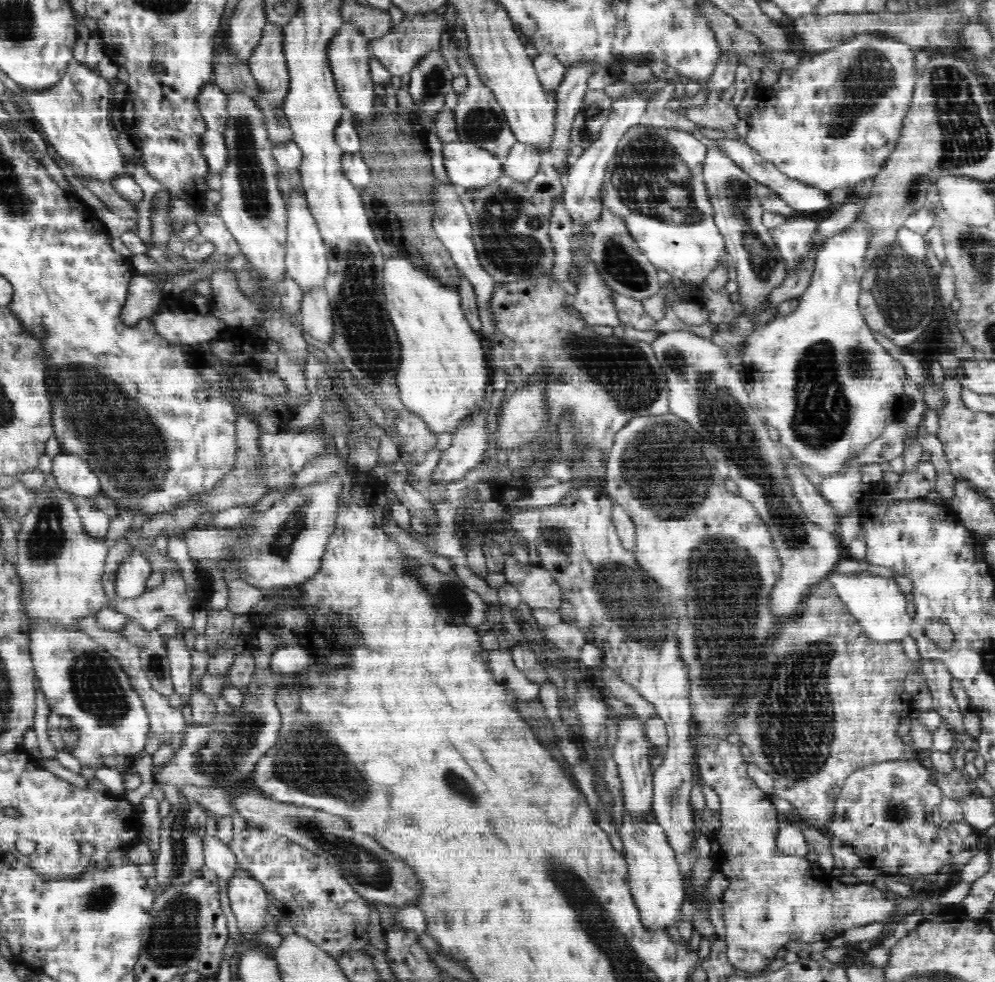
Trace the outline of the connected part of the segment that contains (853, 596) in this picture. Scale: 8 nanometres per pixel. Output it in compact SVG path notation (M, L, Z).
M836 570L828 577L837 595L845 602L847 609L858 619L864 634L872 640L888 644L901 641L909 635L911 618L906 613L906 595L893 579L881 578L868 572L840 574Z

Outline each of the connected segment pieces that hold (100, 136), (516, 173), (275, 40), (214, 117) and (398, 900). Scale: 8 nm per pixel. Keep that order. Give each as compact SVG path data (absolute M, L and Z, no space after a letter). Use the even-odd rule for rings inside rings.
M76 59L69 62L67 71L62 75L60 82L57 82L50 90L42 92L31 92L20 87L24 102L30 108L31 120L37 125L46 141L55 148L56 152L64 159L71 170L77 174L79 180L96 179L105 183L110 183L116 177L126 175L124 167L124 157L118 149L116 140L110 135L112 126L110 103L112 101L112 81L104 78L96 68L91 68L85 63L80 63Z
M516 142L507 156L502 158L502 174L509 175L514 182L528 182L538 172L543 159L545 157L542 156L540 147Z
M267 23L262 30L262 38L258 46L254 49L248 60L252 77L256 79L256 83L260 85L260 97L254 97L258 107L264 113L264 121L266 121L266 129L268 129L268 139L272 141L272 146L284 144L293 140L293 130L289 122L285 118L283 112L283 103L289 92L289 70L287 69L287 60L284 56L282 48L282 27Z
M212 80L202 87L197 96L198 110L207 128L221 133L227 125L227 95Z
M239 788L238 796L233 802L238 816L244 818L249 825L286 837L313 854L324 857L332 866L344 869L343 875L356 893L371 904L384 903L392 907L416 904L414 900L422 890L410 866L394 857L378 840L354 831L350 823L342 817L311 807L271 801L264 794L260 794L259 790L248 788Z

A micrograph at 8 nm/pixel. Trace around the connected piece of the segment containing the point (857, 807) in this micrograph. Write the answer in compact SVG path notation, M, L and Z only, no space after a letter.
M914 758L874 763L854 771L835 800L835 816L829 826L829 834L839 839L840 845L850 846L867 866L876 868L882 874L919 877L938 872L948 858L966 851L964 839L975 831L972 826L963 823L954 824L950 832L944 832L937 825L934 808L939 808L945 797L934 775Z

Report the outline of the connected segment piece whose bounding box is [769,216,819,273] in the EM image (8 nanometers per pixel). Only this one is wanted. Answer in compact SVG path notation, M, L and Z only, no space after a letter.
M792 216L780 226L769 229L770 236L785 259L788 273L798 266L798 262L802 262L802 258L806 258L806 252L818 236L818 224L816 218Z

